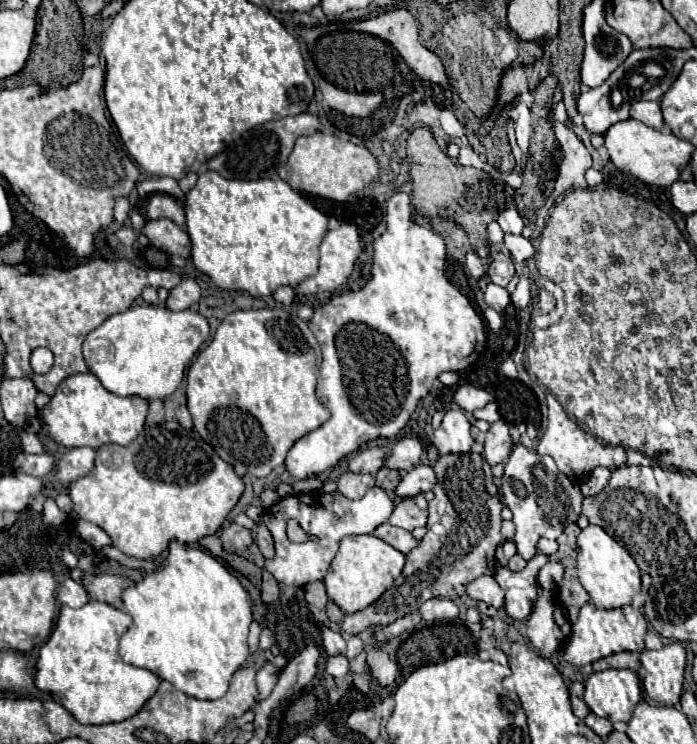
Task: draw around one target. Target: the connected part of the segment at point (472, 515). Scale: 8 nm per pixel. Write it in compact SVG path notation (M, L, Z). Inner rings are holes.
M448 454L440 456L434 464L436 472L436 488L434 488L434 500L428 506L428 534L422 538L420 546L412 550L406 556L406 566L402 570L402 576L394 582L394 588L390 588L380 602L372 604L356 614L346 614L342 628L350 634L358 634L366 628L386 626L396 622L398 618L416 612L424 600L430 598L458 598L462 596L462 588L472 582L478 576L494 574L496 572L496 560L494 550L504 544L504 536L500 534L502 524L502 504L498 498L498 488L494 484L494 478L490 474L490 490L486 488L486 468L484 458L480 454ZM452 504L460 504L460 518ZM412 584L412 608L410 598L406 590Z

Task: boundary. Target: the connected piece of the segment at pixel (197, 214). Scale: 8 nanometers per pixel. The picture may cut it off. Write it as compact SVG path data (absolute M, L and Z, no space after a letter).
M204 170L198 174L196 186L184 196L184 212L192 242L192 262L200 272L208 274L218 288L270 296L278 286L296 286L318 270L318 246L328 230L328 218L284 180L226 180L214 170Z

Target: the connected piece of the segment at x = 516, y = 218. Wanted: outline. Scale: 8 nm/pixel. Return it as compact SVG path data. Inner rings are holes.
M514 206L508 208L508 210L504 210L498 216L498 224L502 226L504 232L516 234L516 236L520 236L522 234L522 228L524 228L524 222L522 222L522 218L520 218L520 214L518 214L518 210Z

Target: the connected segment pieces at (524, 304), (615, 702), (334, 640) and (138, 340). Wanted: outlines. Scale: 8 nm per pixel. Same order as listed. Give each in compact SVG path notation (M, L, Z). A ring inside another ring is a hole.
M520 276L520 282L518 282L518 286L510 298L512 298L512 304L516 308L522 308L522 310L528 308L530 300L532 300L532 292L530 292L530 280L526 276Z
M602 670L602 672L594 672L588 680L586 680L586 692L584 692L584 702L590 706L590 710L594 714L598 714L600 718L608 718L612 724L616 722L628 722L632 718L632 712L636 708L636 704L642 700L642 688L640 688L640 680L632 670Z
M322 628L322 640L324 640L324 648L328 656L330 656L330 650L346 650L346 640L340 636L340 632Z
M134 306L110 316L84 340L84 358L102 386L118 396L140 396L146 400L170 396L184 378L190 360L208 338L208 320L194 310L172 312L166 306Z

